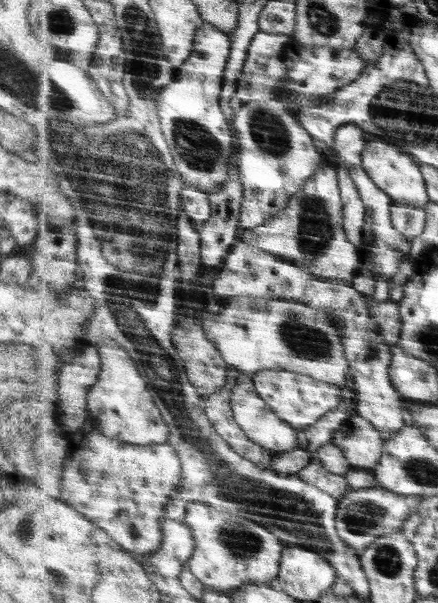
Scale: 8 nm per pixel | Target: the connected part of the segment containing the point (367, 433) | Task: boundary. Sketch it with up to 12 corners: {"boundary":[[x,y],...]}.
{"boundary":[[365,419],[345,423],[334,442],[357,469],[384,456],[381,430]]}

